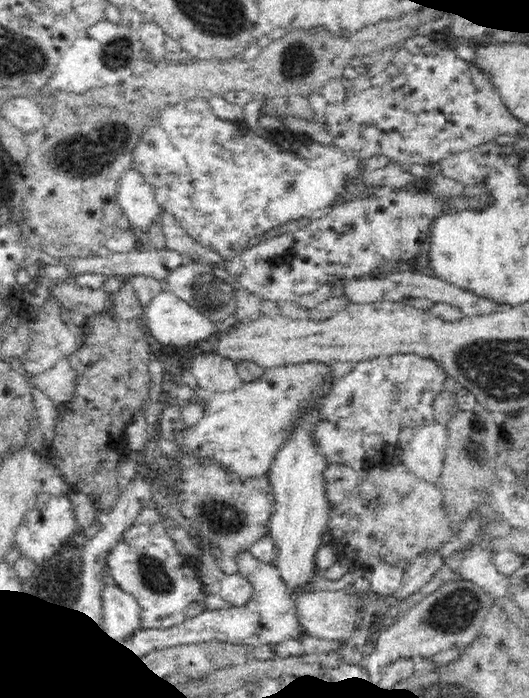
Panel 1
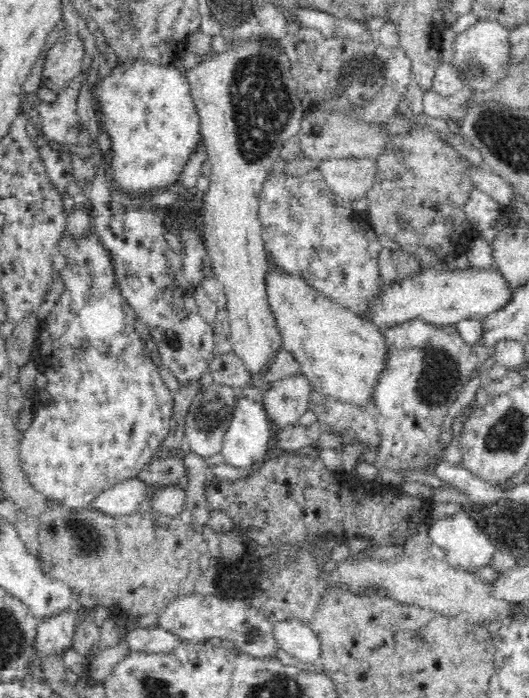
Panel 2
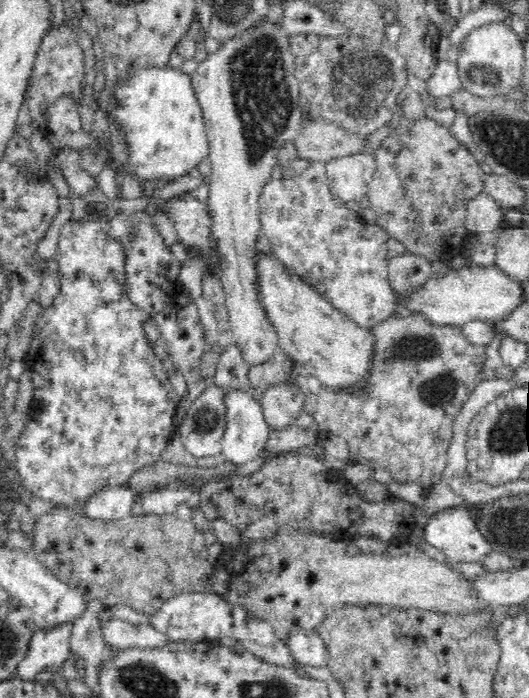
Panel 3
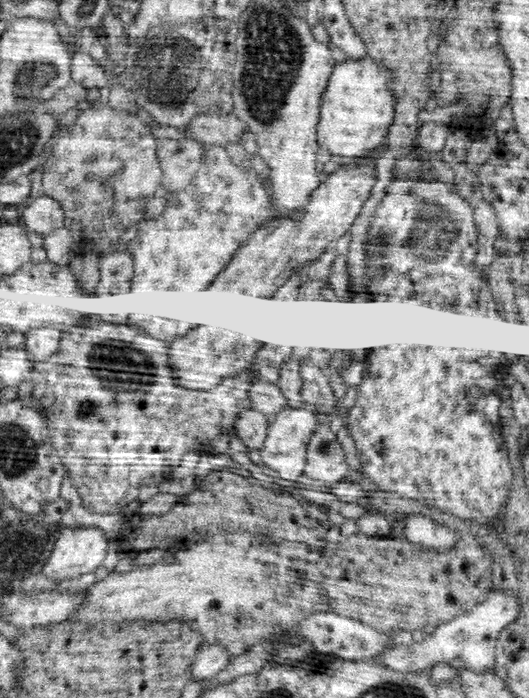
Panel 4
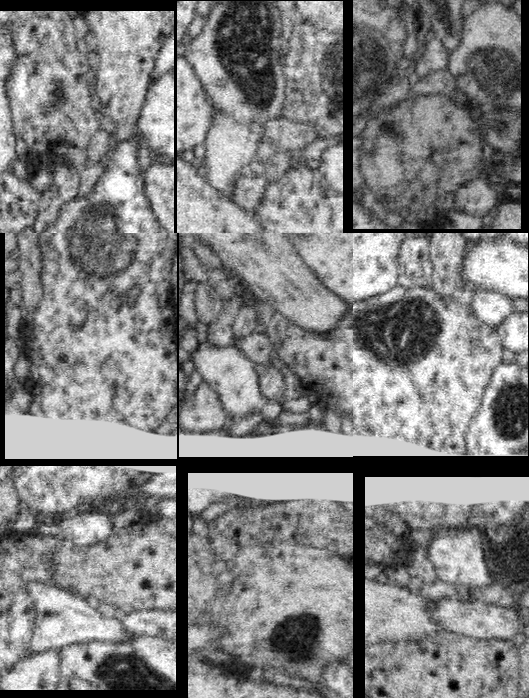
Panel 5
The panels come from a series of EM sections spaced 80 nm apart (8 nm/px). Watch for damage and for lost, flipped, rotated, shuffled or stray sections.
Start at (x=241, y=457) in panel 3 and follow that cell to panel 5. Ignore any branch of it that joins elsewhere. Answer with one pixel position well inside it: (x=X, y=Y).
(x=226, y=369)

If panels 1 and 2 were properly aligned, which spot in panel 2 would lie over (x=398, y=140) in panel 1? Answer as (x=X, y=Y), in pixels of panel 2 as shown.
(x=42, y=241)

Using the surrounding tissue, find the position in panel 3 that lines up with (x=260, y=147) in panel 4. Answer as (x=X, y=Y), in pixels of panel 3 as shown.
(x=269, y=163)

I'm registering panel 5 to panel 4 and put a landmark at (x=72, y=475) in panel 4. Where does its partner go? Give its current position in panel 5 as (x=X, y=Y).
(x=453, y=432)

